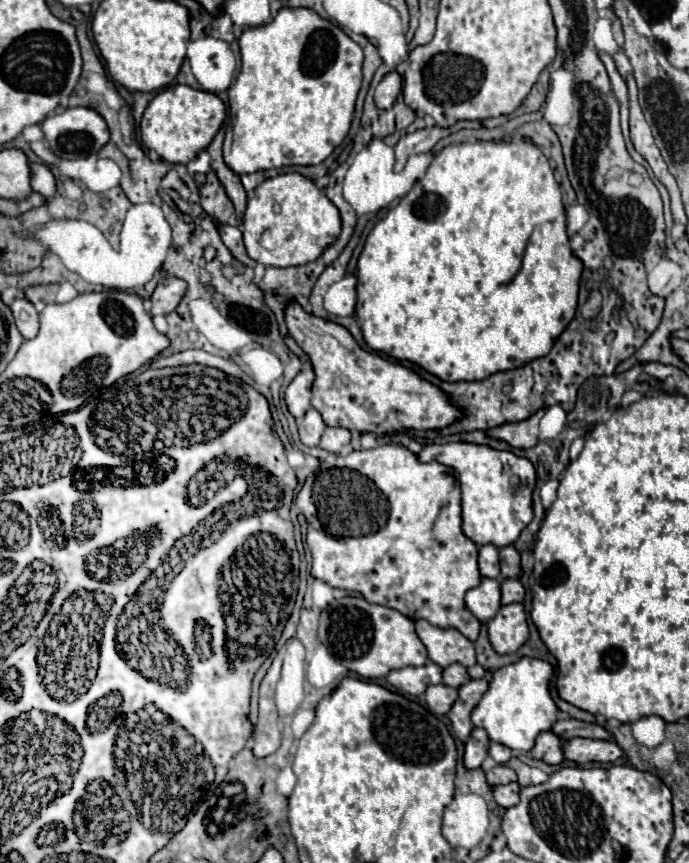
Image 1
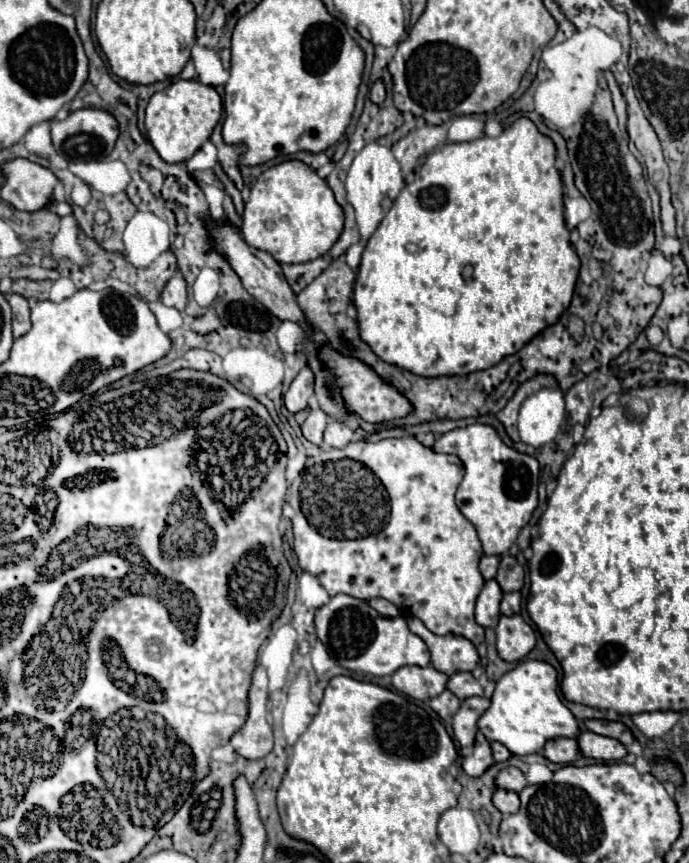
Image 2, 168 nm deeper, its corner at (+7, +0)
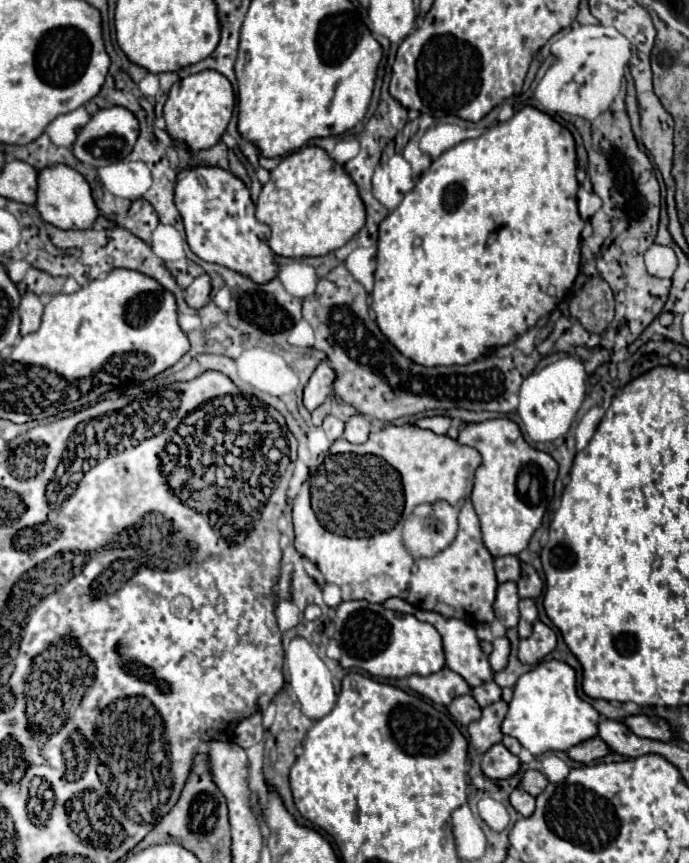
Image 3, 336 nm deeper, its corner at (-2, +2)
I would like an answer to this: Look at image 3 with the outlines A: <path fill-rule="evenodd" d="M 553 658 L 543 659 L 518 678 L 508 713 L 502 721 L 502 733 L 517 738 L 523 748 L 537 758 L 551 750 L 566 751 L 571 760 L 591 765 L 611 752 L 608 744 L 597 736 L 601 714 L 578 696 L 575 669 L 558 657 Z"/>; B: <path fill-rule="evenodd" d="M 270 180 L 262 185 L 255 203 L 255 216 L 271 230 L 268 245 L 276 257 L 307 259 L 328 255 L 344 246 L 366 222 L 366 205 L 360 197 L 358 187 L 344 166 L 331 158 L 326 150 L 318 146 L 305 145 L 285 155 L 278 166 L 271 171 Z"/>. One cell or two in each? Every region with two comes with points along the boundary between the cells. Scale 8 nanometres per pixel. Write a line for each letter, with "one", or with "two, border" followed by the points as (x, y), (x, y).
A: two, border (596, 736), (581, 741), (566, 751)
B: one

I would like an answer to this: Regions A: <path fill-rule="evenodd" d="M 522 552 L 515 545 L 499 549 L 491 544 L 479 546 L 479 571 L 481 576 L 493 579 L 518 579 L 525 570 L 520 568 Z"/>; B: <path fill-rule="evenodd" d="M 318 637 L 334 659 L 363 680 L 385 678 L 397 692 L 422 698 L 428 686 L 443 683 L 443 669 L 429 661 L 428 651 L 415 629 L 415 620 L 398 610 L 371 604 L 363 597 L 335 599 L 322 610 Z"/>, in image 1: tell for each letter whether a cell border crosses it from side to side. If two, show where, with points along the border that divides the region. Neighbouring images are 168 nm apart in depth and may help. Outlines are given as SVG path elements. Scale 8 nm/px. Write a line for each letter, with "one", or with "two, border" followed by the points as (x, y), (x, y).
A: two, border (499, 549), (498, 566), (501, 578)
B: two, border (428, 661), (421, 665), (407, 665), (392, 669), (385, 677)

